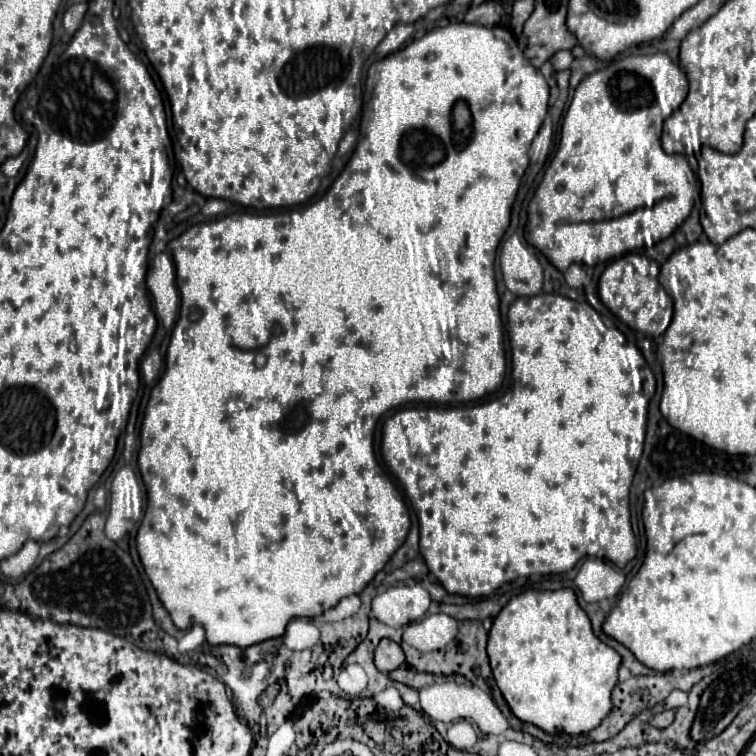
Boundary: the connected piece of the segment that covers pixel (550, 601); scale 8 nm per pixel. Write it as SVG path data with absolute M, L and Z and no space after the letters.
M572 589L524 591L498 613L488 635L488 655L494 679L512 713L546 733L582 735L598 727L612 709L612 689L618 681L620 655L604 645L590 627L590 619L576 601Z

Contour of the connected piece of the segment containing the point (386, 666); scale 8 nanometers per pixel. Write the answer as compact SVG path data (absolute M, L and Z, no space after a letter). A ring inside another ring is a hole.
M382 639L376 647L376 667L382 673L390 673L404 663L404 651L392 639Z

